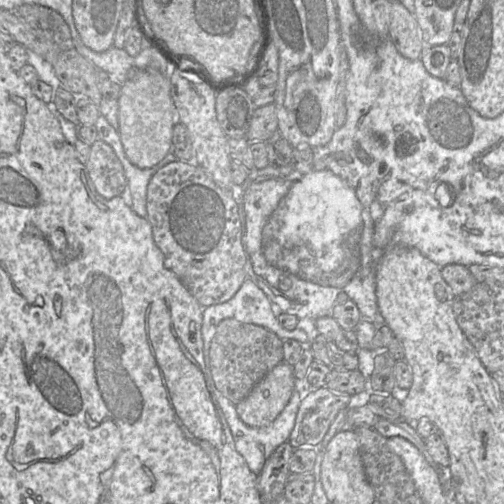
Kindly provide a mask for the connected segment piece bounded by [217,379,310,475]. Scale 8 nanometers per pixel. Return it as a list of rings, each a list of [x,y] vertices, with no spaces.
[[[295,379],[293,394],[284,410],[269,425],[259,428],[249,427],[244,424],[236,412],[236,404],[233,404],[223,395],[217,394],[217,401],[230,428],[235,448],[246,461],[248,468],[255,475],[258,475],[261,472],[266,460],[271,456],[275,449],[282,443],[288,442],[295,424],[295,418],[300,402],[304,396],[309,393],[309,390],[310,388],[306,386],[304,380]]]

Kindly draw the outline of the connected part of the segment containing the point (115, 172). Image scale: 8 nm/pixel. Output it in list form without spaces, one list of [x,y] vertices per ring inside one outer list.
[[[101,140],[90,146],[85,172],[92,190],[101,198],[118,198],[126,190],[123,166],[111,146]]]

